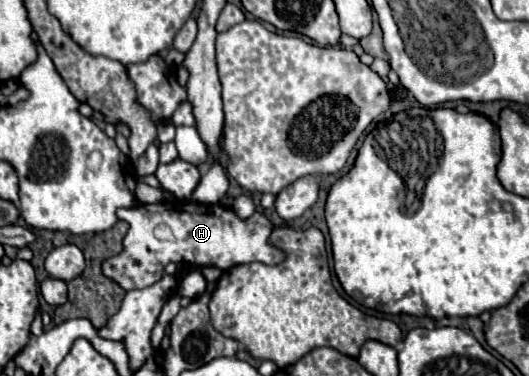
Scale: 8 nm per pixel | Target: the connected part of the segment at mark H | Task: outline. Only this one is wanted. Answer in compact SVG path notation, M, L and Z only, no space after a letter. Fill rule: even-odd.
M155 203L155 205L137 205L137 207L129 207L129 209L117 209L117 217L129 223L129 233L125 235L123 251L117 257L107 259L103 263L103 273L107 277L115 279L125 291L143 289L143 287L157 283L161 279L167 263L189 263L189 265L195 263L197 267L217 267L217 269L225 271L225 269L231 269L233 265L251 263L251 261L261 261L267 265L275 265L275 263L283 261L283 253L277 247L269 245L269 235L273 231L273 225L261 211L255 211L253 217L243 221L235 215L233 209L221 207L219 203L217 205L193 203L193 211L183 211L179 203ZM159 225L169 229L167 237L163 237L163 239L159 239L159 235L157 235Z

